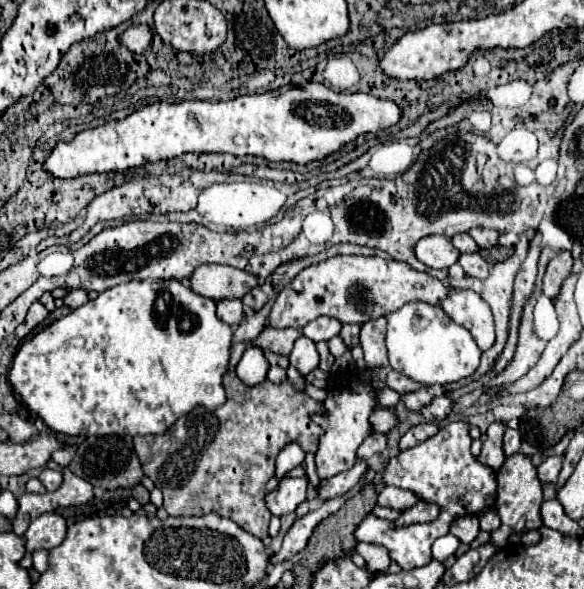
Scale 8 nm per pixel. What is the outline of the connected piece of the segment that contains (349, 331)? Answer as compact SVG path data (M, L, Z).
M344 324L340 338L344 340L344 344L348 348L354 348L358 344L358 336L360 336L360 324Z

